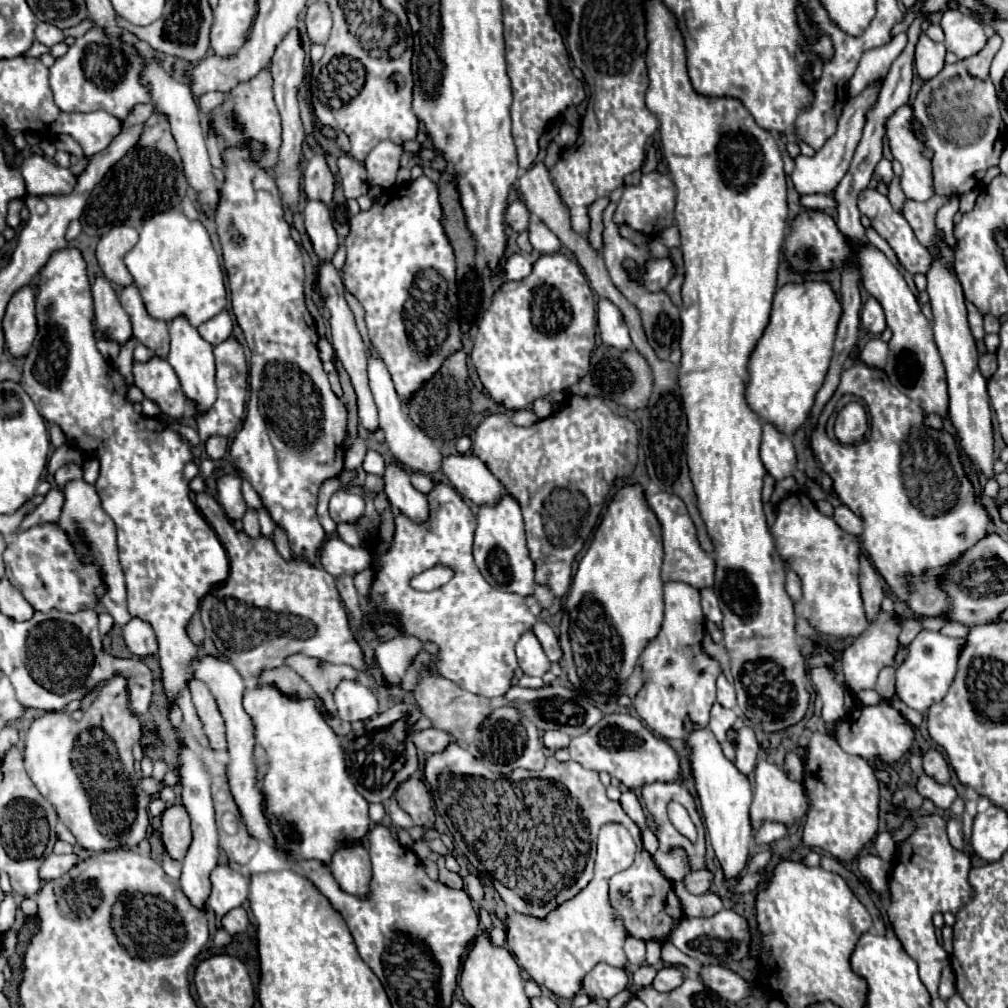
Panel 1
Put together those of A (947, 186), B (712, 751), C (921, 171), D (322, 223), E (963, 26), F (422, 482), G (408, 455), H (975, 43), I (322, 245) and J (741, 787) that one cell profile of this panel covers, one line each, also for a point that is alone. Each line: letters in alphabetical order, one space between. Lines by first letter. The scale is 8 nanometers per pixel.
A
B J
C
D I
E H
F
G

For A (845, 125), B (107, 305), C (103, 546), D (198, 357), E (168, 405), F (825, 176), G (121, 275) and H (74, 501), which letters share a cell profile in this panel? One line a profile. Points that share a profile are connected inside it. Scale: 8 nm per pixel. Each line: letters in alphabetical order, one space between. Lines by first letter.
A F
B
C H
D
E
G

